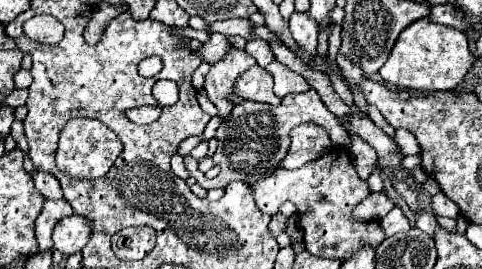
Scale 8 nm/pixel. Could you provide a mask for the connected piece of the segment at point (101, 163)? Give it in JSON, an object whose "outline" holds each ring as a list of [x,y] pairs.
{"outline":[[[72,119],[60,133],[58,143],[58,169],[64,171],[70,177],[78,179],[98,179],[104,177],[118,155],[122,153],[122,141],[114,131],[110,131],[106,125],[94,119]]]}

